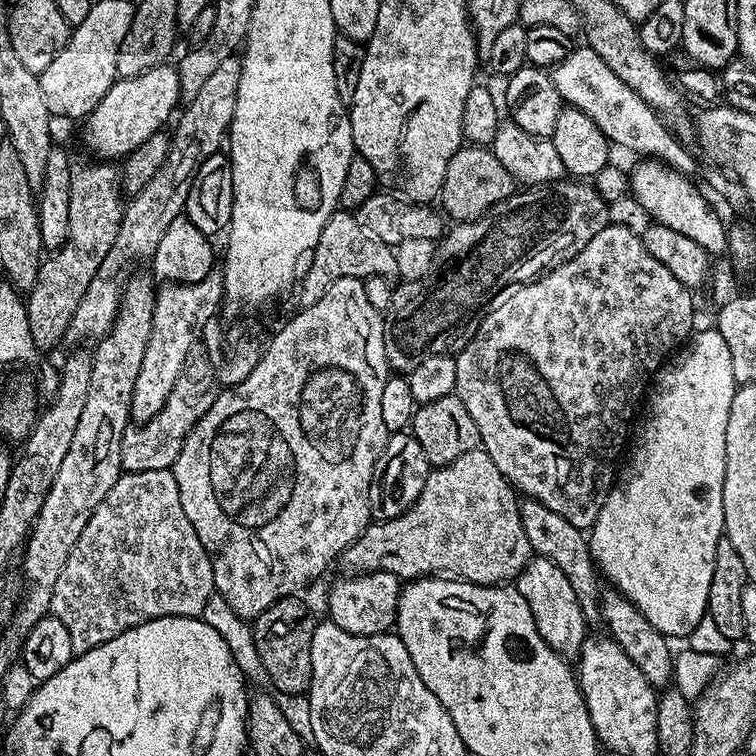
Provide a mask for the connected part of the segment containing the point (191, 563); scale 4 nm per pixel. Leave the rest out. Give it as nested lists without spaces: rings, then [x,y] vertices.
[[[155,468],[144,472],[125,471],[118,478],[118,482],[114,482],[110,494],[106,494],[106,498],[100,503],[98,510],[94,510],[90,522],[86,522],[86,530],[80,532],[78,542],[74,542],[74,550],[70,550],[70,558],[66,558],[66,566],[62,566],[62,574],[58,574],[58,582],[54,582],[50,612],[65,624],[72,638],[73,650],[79,654],[110,642],[118,634],[139,624],[145,624],[148,620],[157,620],[163,616],[199,617],[203,613],[200,611],[207,606],[208,599],[214,596],[215,586],[208,551],[202,546],[194,526],[190,526],[190,518],[186,518],[186,510],[182,510],[176,475],[166,468]]]

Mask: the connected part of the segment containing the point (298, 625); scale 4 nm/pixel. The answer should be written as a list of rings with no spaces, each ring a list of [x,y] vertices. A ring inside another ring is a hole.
[[[287,599],[279,600],[256,617],[256,652],[260,655],[260,664],[264,667],[265,674],[272,679],[271,687],[277,693],[285,692],[288,696],[296,696],[299,692],[307,693],[311,686],[310,646],[318,620],[317,617],[291,612],[288,604]]]

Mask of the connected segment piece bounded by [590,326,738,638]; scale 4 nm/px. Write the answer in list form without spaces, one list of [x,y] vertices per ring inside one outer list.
[[[715,327],[704,328],[700,333],[697,331],[665,363],[650,381],[650,387],[646,392],[646,404],[648,409],[644,412],[644,425],[640,433],[635,433],[630,444],[630,455],[623,465],[618,476],[618,483],[608,493],[606,502],[594,526],[590,529],[590,545],[592,554],[606,566],[609,574],[615,579],[615,585],[620,588],[632,603],[636,604],[642,614],[650,622],[650,626],[657,628],[660,633],[669,638],[682,636],[688,638],[699,620],[708,610],[708,595],[710,594],[710,578],[714,578],[714,554],[718,554],[718,542],[724,536],[724,475],[726,474],[726,422],[730,416],[730,406],[734,402],[734,394],[737,390],[734,370],[730,366],[730,346],[726,346],[726,338]]]

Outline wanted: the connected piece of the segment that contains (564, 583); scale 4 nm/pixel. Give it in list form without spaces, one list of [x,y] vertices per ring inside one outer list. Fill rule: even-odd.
[[[537,555],[529,559],[528,565],[515,577],[514,587],[526,598],[530,614],[534,614],[534,622],[544,641],[561,656],[575,657],[586,635],[586,621],[578,597],[562,570],[548,557]]]

